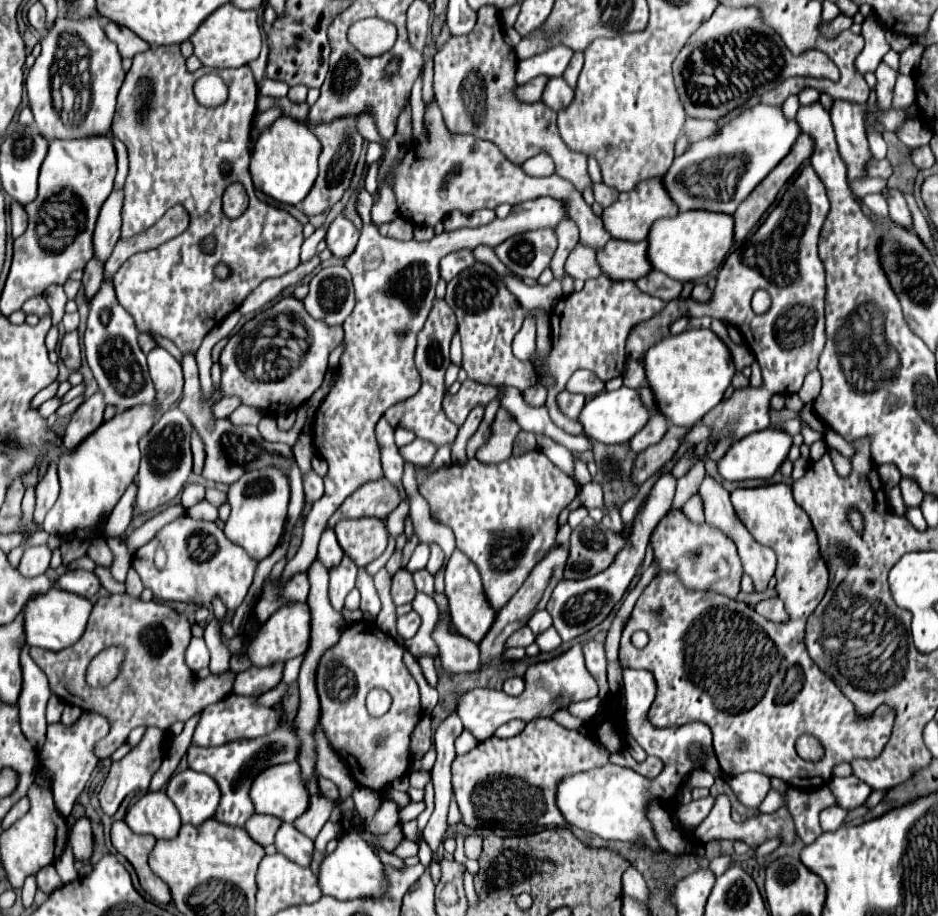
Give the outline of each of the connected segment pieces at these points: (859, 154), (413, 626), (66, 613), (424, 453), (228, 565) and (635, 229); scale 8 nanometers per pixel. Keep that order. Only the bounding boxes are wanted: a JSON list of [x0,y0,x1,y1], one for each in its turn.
[[831,101,871,181],[397,611,421,639],[25,587,93,651],[399,439,437,467],[133,515,257,611],[603,175,679,241]]

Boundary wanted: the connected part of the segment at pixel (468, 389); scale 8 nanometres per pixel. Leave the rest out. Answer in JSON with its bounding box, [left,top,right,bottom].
[445,379,499,425]

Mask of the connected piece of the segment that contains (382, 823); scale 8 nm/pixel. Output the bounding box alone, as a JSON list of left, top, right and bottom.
[373,799,397,835]

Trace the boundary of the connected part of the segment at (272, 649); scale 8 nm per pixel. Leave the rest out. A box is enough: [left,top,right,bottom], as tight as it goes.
[247,603,309,667]

